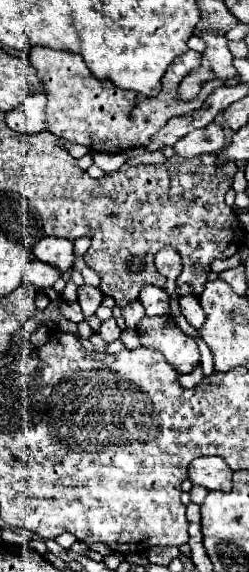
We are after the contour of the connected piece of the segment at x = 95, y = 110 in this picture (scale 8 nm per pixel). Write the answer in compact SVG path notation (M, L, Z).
M32 47L32 63L38 69L38 77L46 85L46 123L48 131L64 137L68 141L76 141L80 145L90 147L92 151L106 151L106 153L122 153L134 147L144 147L150 143L150 137L162 129L172 117L190 115L194 113L216 87L222 87L222 79L212 79L202 83L198 97L184 101L178 95L178 85L182 79L196 67L200 67L202 53L188 51L174 59L164 75L164 85L160 95L144 97L134 91L122 91L112 83L94 79L82 57L66 51L54 51L50 47Z

